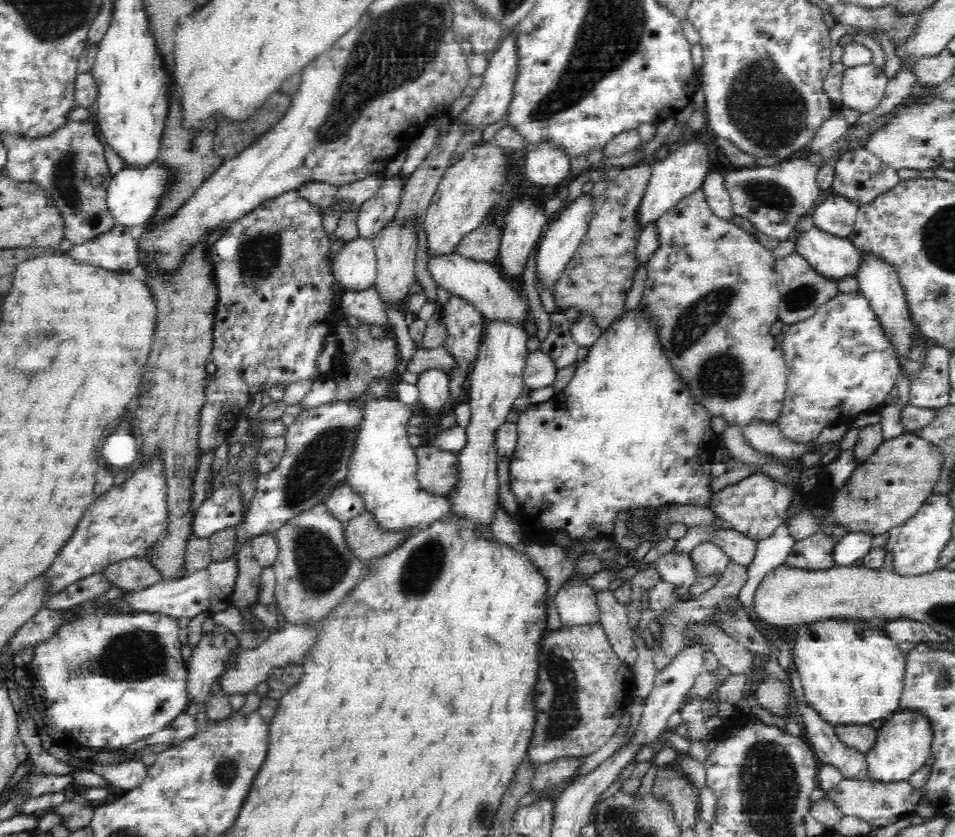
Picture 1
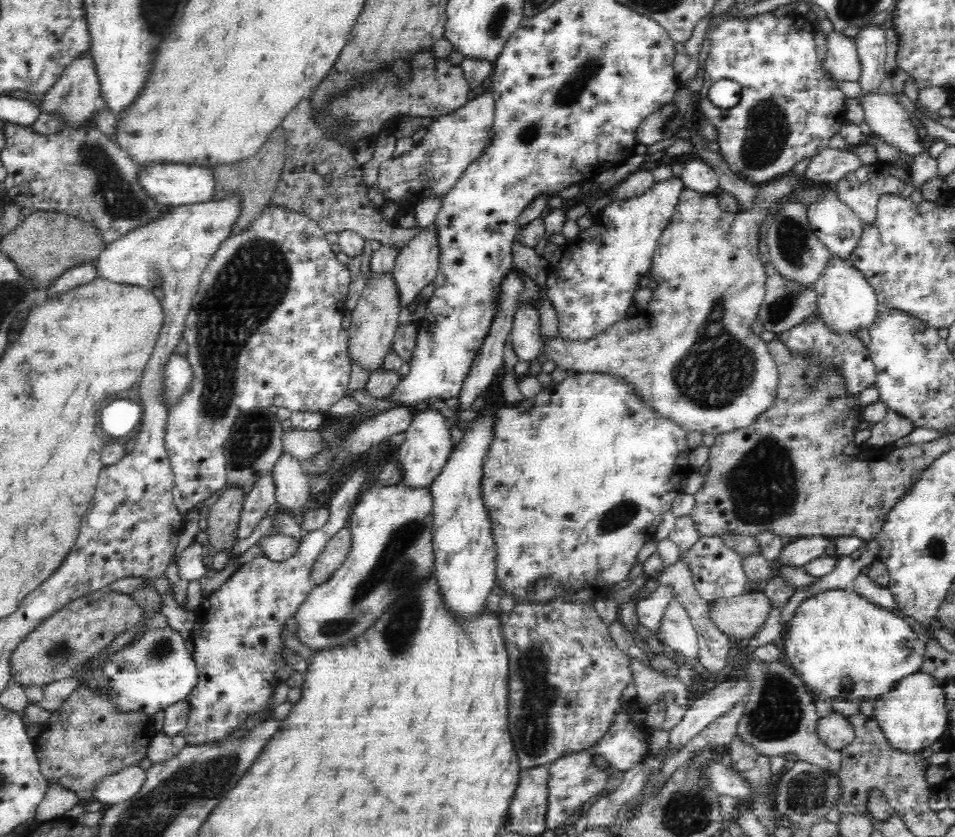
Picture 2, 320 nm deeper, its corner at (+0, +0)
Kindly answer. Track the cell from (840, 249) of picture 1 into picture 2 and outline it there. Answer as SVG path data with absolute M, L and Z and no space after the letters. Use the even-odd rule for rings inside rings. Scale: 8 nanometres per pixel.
M833 256L826 270L819 276L818 282L815 282L814 289L817 292L817 310L831 332L839 335L853 334L858 338L859 331L870 331L877 316L878 297L873 286L849 261Z

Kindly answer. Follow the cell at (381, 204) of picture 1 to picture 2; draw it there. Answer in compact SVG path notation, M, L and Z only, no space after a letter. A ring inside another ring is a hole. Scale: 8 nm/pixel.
M487 91L469 99L464 106L435 119L418 144L406 154L395 159L386 159L379 168L378 186L386 202L396 203L400 210L414 211L416 204L428 198L443 198L456 181L464 174L467 166L477 159L488 146L488 131L494 120L494 97Z

